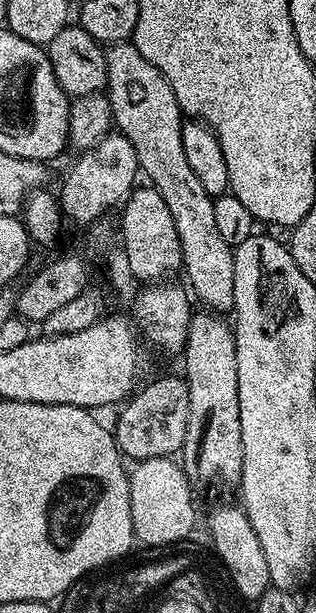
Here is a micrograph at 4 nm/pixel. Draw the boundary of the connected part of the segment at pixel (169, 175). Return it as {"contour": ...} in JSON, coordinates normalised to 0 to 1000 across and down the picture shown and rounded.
{"contour":[[[367,69],[335,77],[339,90],[339,139],[332,155],[354,173],[358,206],[373,217],[389,219],[421,235],[421,248],[434,248],[443,279],[465,284],[462,295],[487,302],[497,313],[522,326],[535,346],[547,352],[547,365],[566,374],[573,392],[573,411],[579,413],[576,439],[592,440],[589,465],[601,478],[620,488],[646,493],[652,504],[668,509],[731,509],[744,502],[744,485],[737,483],[737,431],[741,413],[725,411],[712,392],[699,392],[687,382],[687,364],[668,351],[671,323],[661,313],[636,307],[623,287],[585,268],[585,241],[566,232],[566,207],[573,204],[573,181],[560,170],[560,157],[541,153],[535,131],[509,124],[503,114],[484,111],[459,98],[459,91],[440,88],[440,80],[424,72]]]}

